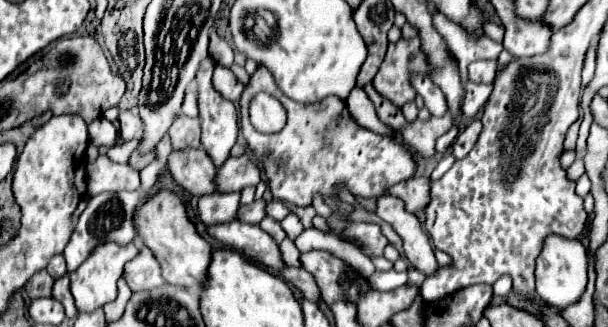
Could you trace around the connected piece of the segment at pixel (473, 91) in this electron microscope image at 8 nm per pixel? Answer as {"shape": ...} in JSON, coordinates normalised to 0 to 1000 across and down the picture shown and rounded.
{"shape":[[[766,254],[766,297],[763,297],[763,327],[760,346],[766,364],[776,364],[786,352],[786,339],[796,327],[809,284],[809,260],[793,260],[793,254]]]}

